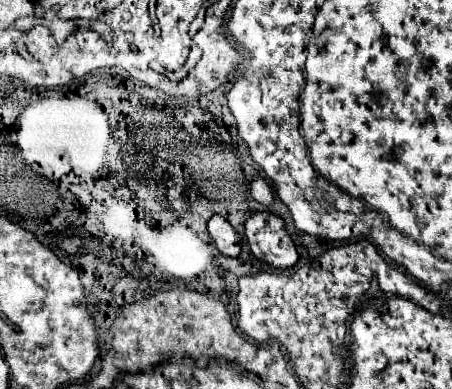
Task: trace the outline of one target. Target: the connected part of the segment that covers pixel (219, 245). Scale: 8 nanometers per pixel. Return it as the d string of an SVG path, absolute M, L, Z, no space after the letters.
M213 216L207 224L207 232L209 232L209 238L213 240L215 248L225 254L225 256L231 256L231 258L237 258L239 252L241 252L241 246L239 246L239 238L233 230L233 226L223 218L223 216Z

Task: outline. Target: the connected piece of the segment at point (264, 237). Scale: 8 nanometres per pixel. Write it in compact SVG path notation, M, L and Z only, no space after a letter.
M257 212L245 222L245 240L251 254L273 268L291 268L299 258L283 220L269 212Z

